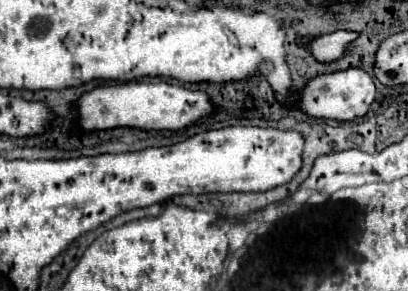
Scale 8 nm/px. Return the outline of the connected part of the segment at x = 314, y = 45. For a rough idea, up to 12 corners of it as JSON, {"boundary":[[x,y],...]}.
{"boundary":[[336,31],[308,43],[318,61],[340,59],[358,33]]}

